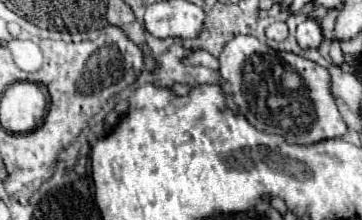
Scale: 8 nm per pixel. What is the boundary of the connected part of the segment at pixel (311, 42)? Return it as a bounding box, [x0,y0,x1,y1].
[297,17,323,49]

